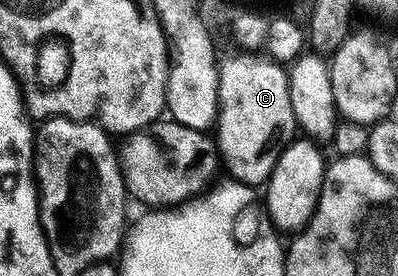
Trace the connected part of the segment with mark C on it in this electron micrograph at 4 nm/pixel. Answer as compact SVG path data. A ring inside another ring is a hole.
M238 54L232 60L222 61L219 69L219 115L213 125L213 136L217 141L217 152L221 157L222 167L228 168L230 175L238 180L240 184L250 184L252 186L266 185L267 180L271 176L271 172L275 169L277 158L287 149L287 145L297 136L297 125L295 123L295 115L293 114L293 102L291 101L291 81L289 72L282 63L272 62L270 59L262 58L258 60L255 54Z

